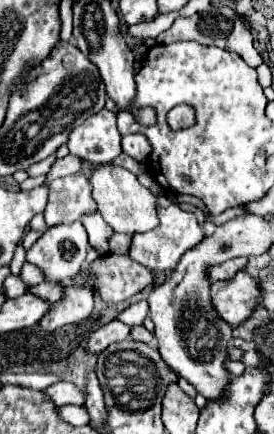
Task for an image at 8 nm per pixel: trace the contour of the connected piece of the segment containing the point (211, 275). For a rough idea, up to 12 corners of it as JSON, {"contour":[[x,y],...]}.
{"contour":[[245,257],[208,266],[208,280],[228,280],[246,266]]}

